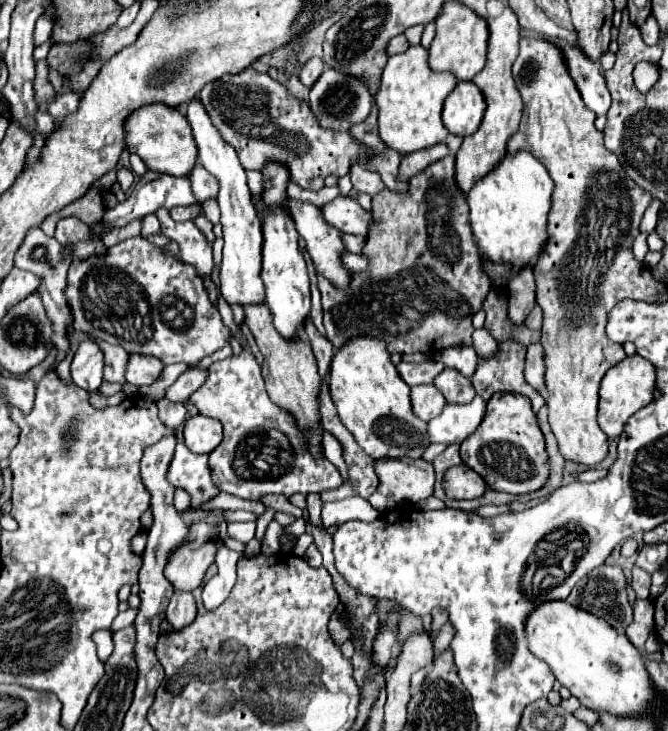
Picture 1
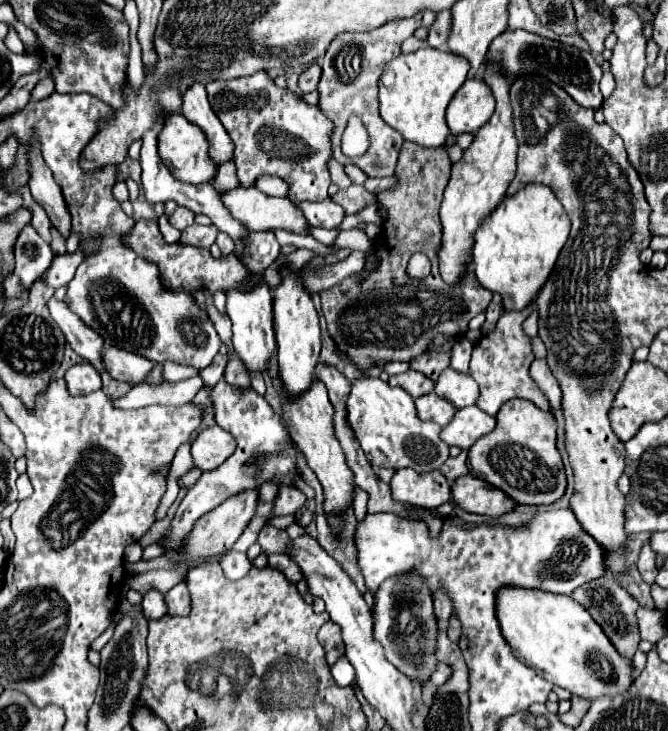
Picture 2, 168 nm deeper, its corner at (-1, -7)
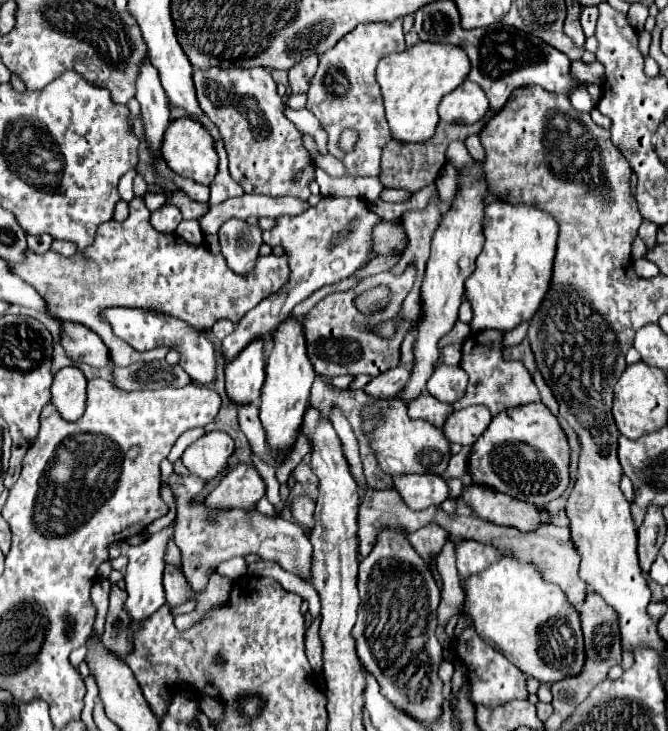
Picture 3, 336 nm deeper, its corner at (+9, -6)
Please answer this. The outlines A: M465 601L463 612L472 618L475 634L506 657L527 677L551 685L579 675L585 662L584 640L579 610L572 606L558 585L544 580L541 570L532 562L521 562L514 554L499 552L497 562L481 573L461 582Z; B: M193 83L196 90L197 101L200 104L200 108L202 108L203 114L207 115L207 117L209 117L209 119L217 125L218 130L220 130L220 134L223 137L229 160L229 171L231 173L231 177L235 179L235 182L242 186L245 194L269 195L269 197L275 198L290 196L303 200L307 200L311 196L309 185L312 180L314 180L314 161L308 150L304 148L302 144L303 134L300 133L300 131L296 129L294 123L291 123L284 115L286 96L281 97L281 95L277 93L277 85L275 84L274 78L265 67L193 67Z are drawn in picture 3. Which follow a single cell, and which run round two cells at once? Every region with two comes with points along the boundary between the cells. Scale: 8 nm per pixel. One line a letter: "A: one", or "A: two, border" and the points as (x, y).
A: one
B: one

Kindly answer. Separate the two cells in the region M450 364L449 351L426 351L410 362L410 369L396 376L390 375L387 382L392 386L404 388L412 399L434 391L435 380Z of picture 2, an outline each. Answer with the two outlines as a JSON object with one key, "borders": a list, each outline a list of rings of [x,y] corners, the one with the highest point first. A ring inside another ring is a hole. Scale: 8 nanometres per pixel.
{"borders":[[[[426,351],[425,354],[415,358],[410,362],[410,369],[418,370],[428,375],[431,380],[435,381],[440,376],[440,373],[450,364],[449,351]]],[[[409,369],[407,372],[403,372],[396,376],[390,375],[387,381],[392,386],[398,386],[404,388],[412,399],[419,398],[430,392],[434,391],[435,381],[431,380],[428,375],[418,370]]]]}

